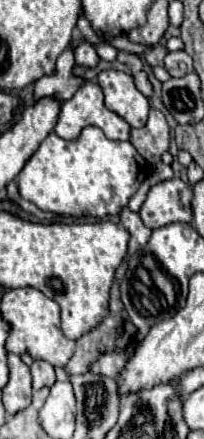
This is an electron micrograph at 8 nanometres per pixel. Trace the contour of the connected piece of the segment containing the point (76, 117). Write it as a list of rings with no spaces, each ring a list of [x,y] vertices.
[[[85,80],[75,96],[63,102],[53,130],[63,140],[75,140],[89,124],[101,128],[113,140],[127,140],[131,130],[123,118],[105,108],[103,90],[95,80]]]

